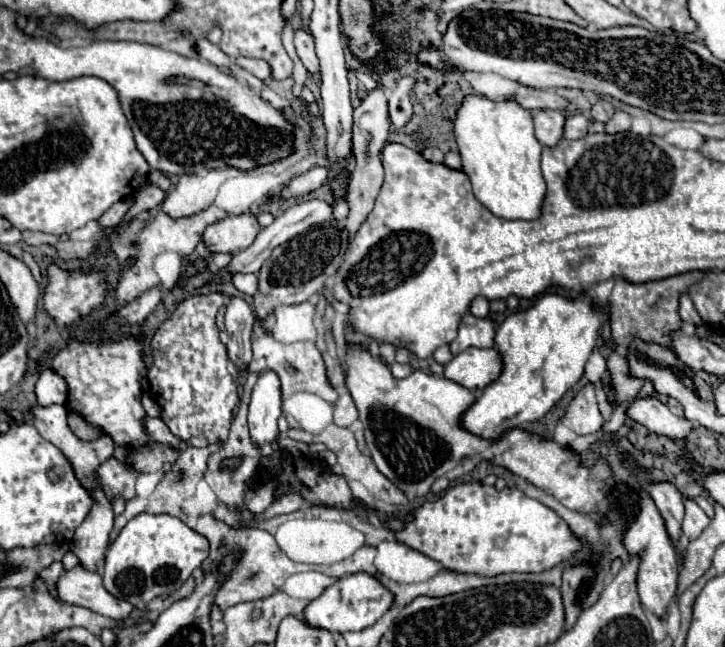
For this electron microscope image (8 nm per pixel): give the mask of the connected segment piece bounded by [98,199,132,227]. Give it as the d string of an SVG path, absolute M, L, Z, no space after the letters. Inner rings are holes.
M122 199L122 201L114 203L114 205L98 219L98 223L104 225L104 227L116 227L116 225L124 219L124 215L128 213L130 207L132 207L132 199Z

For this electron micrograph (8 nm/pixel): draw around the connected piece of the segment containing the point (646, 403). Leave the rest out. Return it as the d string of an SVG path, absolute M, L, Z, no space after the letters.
M646 397L632 403L628 417L642 423L656 435L664 435L672 441L682 441L692 433L692 423L684 415L672 413L658 397Z

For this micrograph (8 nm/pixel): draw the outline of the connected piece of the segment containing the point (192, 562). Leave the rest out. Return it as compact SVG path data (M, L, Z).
M142 513L126 523L116 541L108 547L104 567L104 587L118 599L144 607L158 595L170 595L208 557L208 541L172 515Z

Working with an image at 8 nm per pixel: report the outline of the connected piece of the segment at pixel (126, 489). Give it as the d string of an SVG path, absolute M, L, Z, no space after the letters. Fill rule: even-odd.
M110 457L104 465L100 465L100 471L98 471L98 479L110 499L114 495L122 495L124 499L132 499L136 477L138 477L136 471L128 469L124 463L116 461L114 457Z

